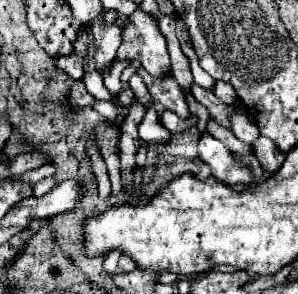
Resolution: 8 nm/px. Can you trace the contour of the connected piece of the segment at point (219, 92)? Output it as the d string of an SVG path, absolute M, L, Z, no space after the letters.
M216 82L216 88L212 90L220 102L224 104L234 104L236 102L236 94L234 94L234 88L226 82Z

